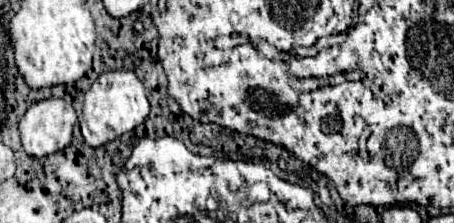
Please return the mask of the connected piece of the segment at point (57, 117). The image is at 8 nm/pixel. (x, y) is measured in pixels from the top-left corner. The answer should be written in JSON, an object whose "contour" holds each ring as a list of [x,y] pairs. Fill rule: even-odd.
{"contour":[[[44,99],[34,103],[20,121],[20,137],[30,157],[48,157],[70,145],[72,127],[78,117],[64,99]]]}

